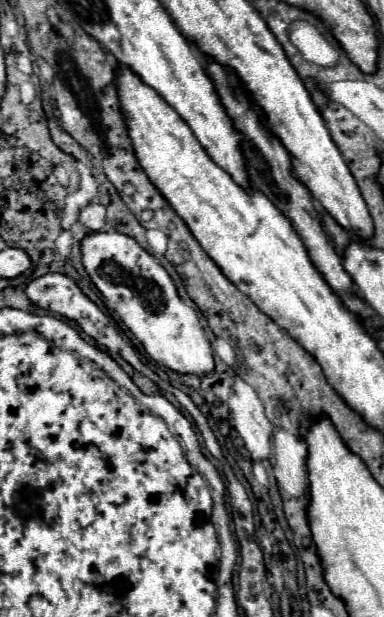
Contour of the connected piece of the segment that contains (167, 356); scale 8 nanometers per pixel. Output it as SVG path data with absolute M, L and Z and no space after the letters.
M96 231L80 241L80 251L84 269L98 291L156 363L178 373L194 375L214 369L212 347L200 329L196 311L178 297L166 269L136 239L120 231Z

